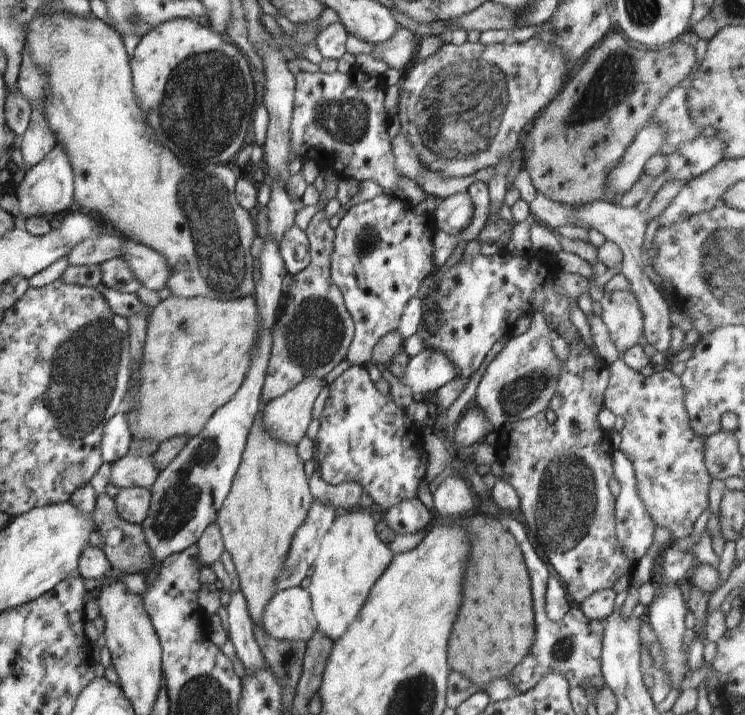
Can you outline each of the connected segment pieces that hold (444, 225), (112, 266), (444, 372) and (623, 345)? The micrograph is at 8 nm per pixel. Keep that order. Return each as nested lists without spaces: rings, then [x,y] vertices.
[[[464,192],[439,201],[430,216],[436,230],[456,236],[470,224],[473,212],[470,195]]]
[[[120,257],[108,259],[99,265],[100,282],[109,289],[121,293],[136,293],[141,287],[134,273],[127,267],[126,261]]]
[[[425,348],[408,361],[399,381],[404,384],[404,386],[411,388],[413,394],[432,396],[437,392],[438,388],[444,386],[444,384],[450,382],[450,380],[456,378],[456,376],[457,370],[449,361],[449,357],[434,349]]]
[[[631,288],[604,293],[600,299],[601,318],[614,346],[622,354],[643,335],[643,316]]]

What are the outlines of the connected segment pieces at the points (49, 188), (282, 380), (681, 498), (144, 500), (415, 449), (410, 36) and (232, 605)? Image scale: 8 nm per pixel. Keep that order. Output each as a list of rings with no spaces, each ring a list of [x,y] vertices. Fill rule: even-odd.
[[[56,145],[36,166],[30,167],[24,175],[23,180],[16,184],[15,196],[18,199],[18,210],[20,212],[12,215],[15,222],[26,220],[30,217],[50,217],[66,210],[75,202],[73,199],[73,168],[65,155],[64,149]]]
[[[320,209],[304,231],[309,242],[308,266],[298,274],[283,276],[276,324],[272,327],[272,346],[268,368],[261,390],[261,400],[271,401],[291,391],[301,380],[315,376],[324,380],[326,374],[347,358],[355,326],[346,310],[341,290],[332,282],[330,255],[333,251],[335,229]]]
[[[621,356],[609,365],[609,381],[603,396],[603,406],[615,414],[622,414],[624,427],[619,432],[621,436],[619,450],[632,463],[637,491],[646,512],[653,518],[656,526],[664,526],[670,530],[670,543],[675,543],[679,537],[684,538],[692,534],[694,522],[706,508],[709,508],[709,488],[712,482],[702,454],[704,438],[696,436],[690,426],[684,399],[681,378],[672,373],[669,366],[661,372],[644,376],[628,368]]]
[[[128,487],[120,489],[114,500],[118,514],[125,521],[141,525],[149,511],[151,494],[144,487]]]
[[[354,365],[342,372],[329,384],[329,396],[319,416],[320,427],[316,439],[316,461],[320,464],[320,476],[331,485],[345,480],[358,483],[374,504],[389,510],[396,504],[417,497],[418,484],[424,479],[427,456],[424,449],[424,431],[404,416],[390,394],[382,395],[368,375],[366,365]]]
[[[400,26],[393,37],[381,43],[367,43],[349,35],[345,47],[351,60],[358,55],[372,55],[372,58],[383,60],[390,68],[404,74],[412,65],[417,40],[418,36],[412,31]]]
[[[241,590],[231,594],[226,612],[228,612],[229,639],[234,645],[235,656],[242,661],[244,668],[255,671],[266,665],[262,651],[254,639],[253,622]]]

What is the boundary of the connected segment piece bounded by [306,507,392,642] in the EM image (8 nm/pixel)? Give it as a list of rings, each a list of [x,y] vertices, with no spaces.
[[[359,507],[339,512],[322,537],[318,556],[312,563],[310,585],[306,589],[311,598],[317,630],[333,642],[337,641],[357,618],[374,582],[388,568],[390,560],[390,547],[378,538],[369,509]]]

